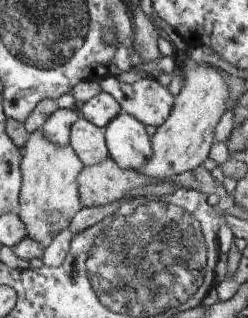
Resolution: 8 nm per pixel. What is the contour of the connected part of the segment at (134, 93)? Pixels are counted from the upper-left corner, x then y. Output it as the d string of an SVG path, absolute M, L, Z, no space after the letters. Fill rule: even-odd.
M107 77L100 81L103 92L110 94L113 98L121 103L123 110L132 117L135 117L143 126L160 127L174 110L174 102L177 100L173 97L167 87L161 85L156 79L149 77L142 81L137 81L133 85L125 84L113 78Z

